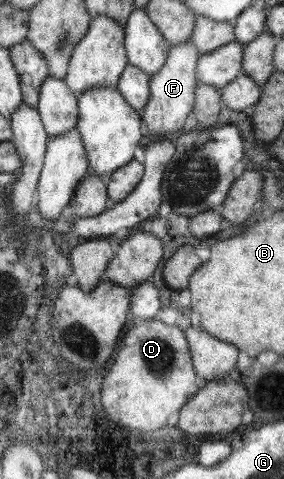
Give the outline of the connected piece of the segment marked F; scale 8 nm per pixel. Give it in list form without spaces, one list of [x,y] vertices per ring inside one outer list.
[[[184,41],[169,47],[164,66],[150,76],[148,101],[144,106],[142,121],[153,139],[173,138],[180,133],[186,115],[193,110],[194,90],[197,89],[197,61],[200,56],[194,43]]]

